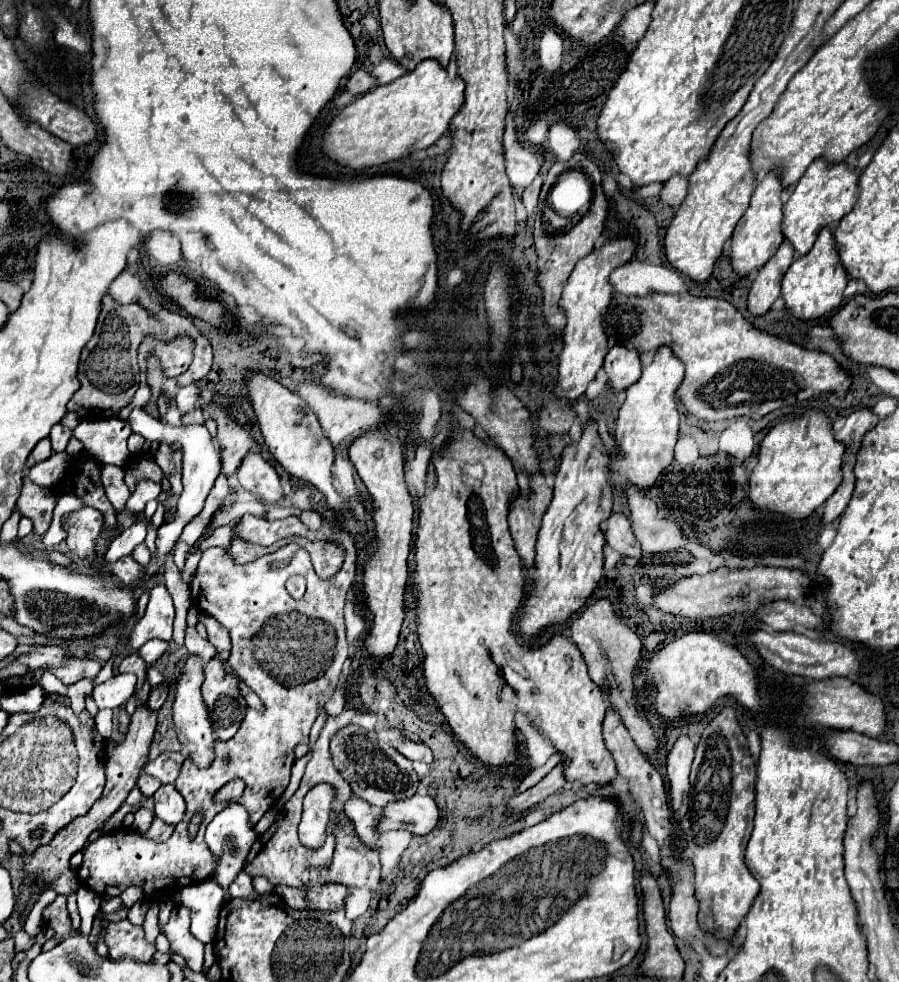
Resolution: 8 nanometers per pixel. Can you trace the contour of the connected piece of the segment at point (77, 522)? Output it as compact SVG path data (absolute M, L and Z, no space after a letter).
M82 507L62 515L62 527L66 529L68 537L68 551L70 555L82 561L94 561L98 555L94 551L96 539L106 533L104 531L102 515L92 507Z

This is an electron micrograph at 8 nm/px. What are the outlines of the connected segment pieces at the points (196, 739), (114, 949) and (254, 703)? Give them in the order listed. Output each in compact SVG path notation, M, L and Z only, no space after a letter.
M190 655L180 671L180 677L176 681L176 701L174 701L174 725L178 731L180 743L188 749L192 761L198 767L208 767L214 759L214 735L212 735L212 723L208 715L208 707L200 695L200 685L204 679L202 661L196 655Z
M128 919L108 924L106 945L110 957L114 957L114 959L132 955L140 961L148 961L156 951L156 945L146 941L142 927L134 927Z
M240 679L240 691L242 691L242 695L244 695L244 699L246 699L246 703L248 703L248 707L254 707L254 709L262 709L262 701L258 699L258 695L248 687L248 685L244 685L242 683L242 679Z

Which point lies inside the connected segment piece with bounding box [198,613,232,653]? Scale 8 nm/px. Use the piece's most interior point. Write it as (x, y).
(217, 635)

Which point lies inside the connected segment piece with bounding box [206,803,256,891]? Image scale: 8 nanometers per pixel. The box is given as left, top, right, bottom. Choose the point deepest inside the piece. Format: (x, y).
(229, 835)

